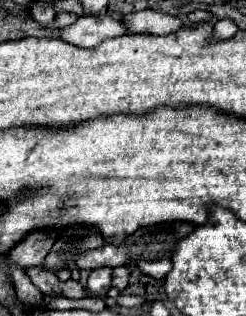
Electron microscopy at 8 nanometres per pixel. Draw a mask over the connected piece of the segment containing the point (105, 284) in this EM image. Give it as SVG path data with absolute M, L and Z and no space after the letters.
M99 267L99 269L93 269L91 275L89 275L89 291L95 293L97 297L105 297L107 291L111 289L111 277L113 277L113 269L111 267Z

